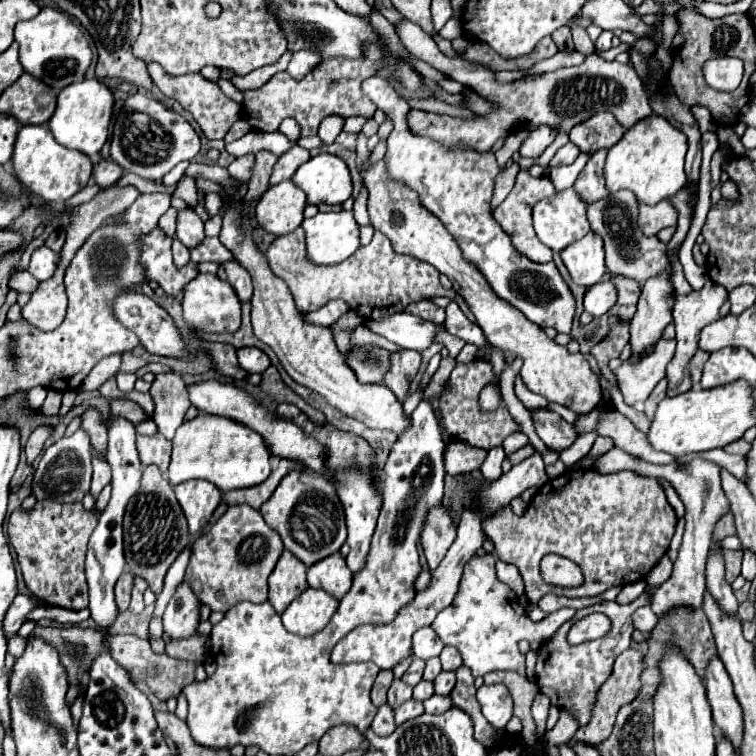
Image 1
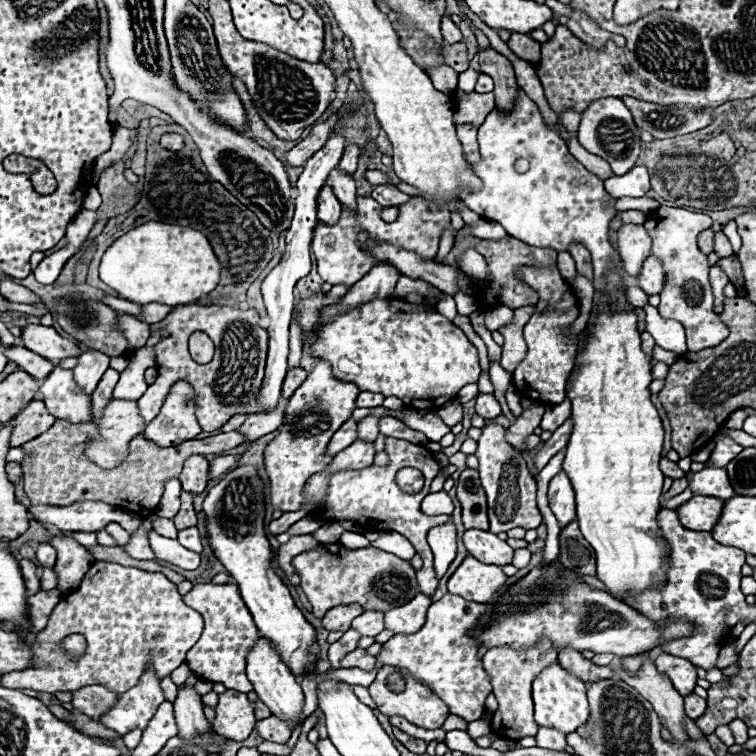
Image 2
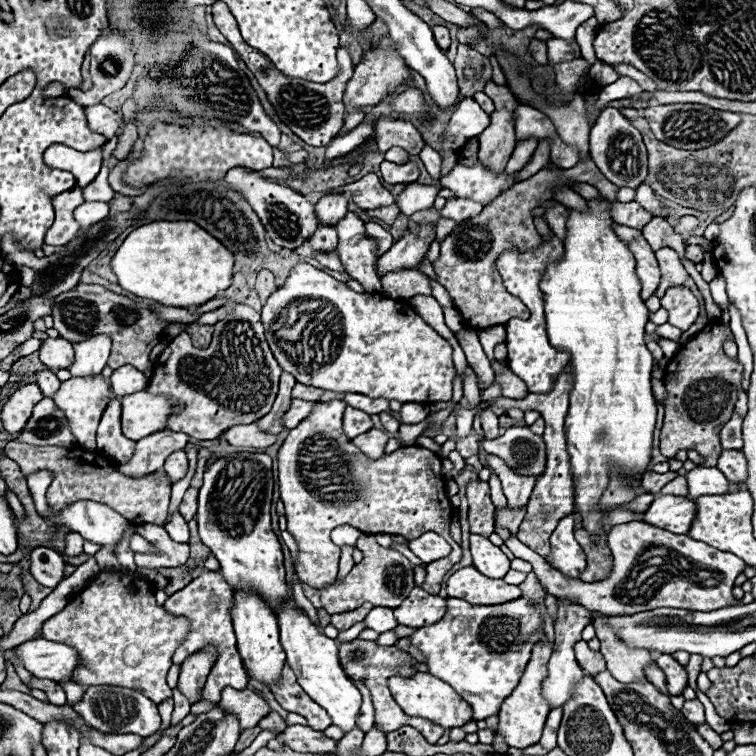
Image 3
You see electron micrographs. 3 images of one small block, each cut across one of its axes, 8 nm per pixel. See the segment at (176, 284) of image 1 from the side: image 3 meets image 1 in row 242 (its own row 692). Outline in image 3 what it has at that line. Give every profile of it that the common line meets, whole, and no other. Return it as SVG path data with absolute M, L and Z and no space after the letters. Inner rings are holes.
M100 572L82 592L72 598L72 602L62 612L44 622L42 634L48 640L62 642L78 650L82 666L72 674L72 682L84 686L108 684L132 688L148 696L152 702L160 704L172 696L172 688L166 684L166 672L172 666L172 654L188 634L188 628L188 620L174 618L162 606L156 604L152 582L144 582L128 572Z

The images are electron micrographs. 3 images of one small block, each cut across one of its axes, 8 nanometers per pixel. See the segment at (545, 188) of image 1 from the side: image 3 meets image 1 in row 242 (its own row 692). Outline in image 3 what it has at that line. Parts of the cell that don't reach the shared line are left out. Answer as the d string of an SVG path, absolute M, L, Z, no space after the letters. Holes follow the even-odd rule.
M546 640L546 642L536 644L534 654L532 654L532 660L528 662L526 672L524 672L520 684L508 696L508 700L504 700L504 704L500 708L500 714L498 714L498 718L500 718L498 732L506 738L508 746L512 746L512 748L528 748L528 746L538 744L540 738L542 738L542 728L544 728L546 716L550 712L550 704L542 698L542 682L548 676L546 664L548 664L550 654L552 654L552 642Z

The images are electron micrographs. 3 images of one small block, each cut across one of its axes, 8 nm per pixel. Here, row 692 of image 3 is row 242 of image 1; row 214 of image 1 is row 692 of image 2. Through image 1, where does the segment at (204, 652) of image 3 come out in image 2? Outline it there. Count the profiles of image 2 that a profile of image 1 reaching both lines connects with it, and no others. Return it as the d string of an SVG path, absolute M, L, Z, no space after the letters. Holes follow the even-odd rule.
M184 686L178 690L178 698L174 702L174 714L178 724L180 738L192 738L204 732L210 732L210 724L202 712L202 696L194 690L194 686Z

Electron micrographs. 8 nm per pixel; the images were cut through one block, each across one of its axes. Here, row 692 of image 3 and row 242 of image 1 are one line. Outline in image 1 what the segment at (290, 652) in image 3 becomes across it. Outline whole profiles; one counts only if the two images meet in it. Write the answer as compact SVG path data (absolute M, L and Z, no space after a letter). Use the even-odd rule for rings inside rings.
M348 210L318 212L314 218L306 218L302 222L302 228L306 232L308 258L312 256L312 262L316 264L338 264L354 254L354 250L358 250L360 246L360 226L354 220L354 214Z

